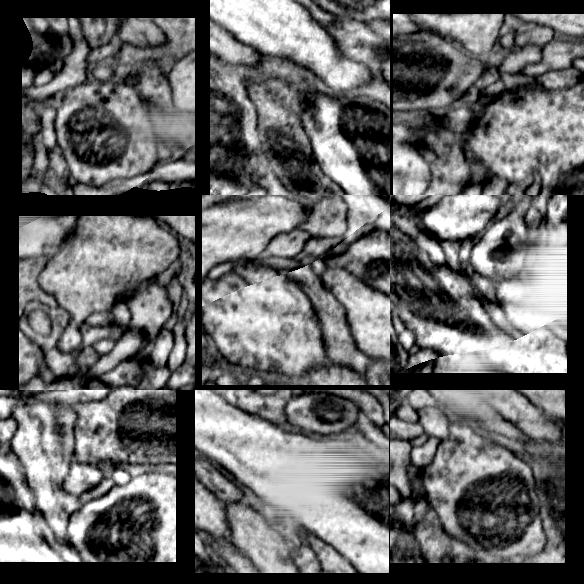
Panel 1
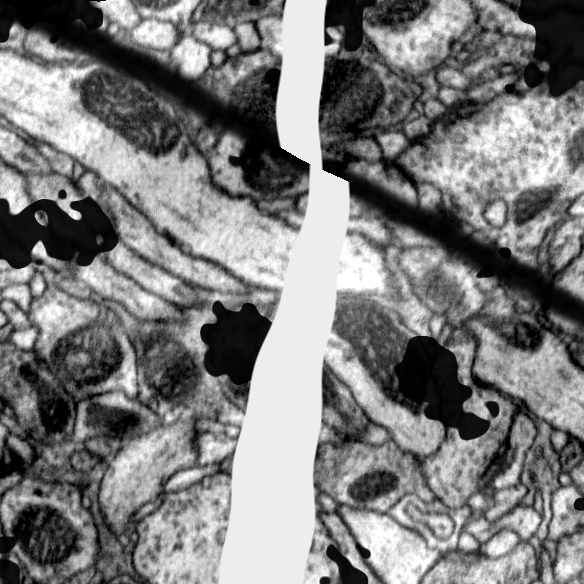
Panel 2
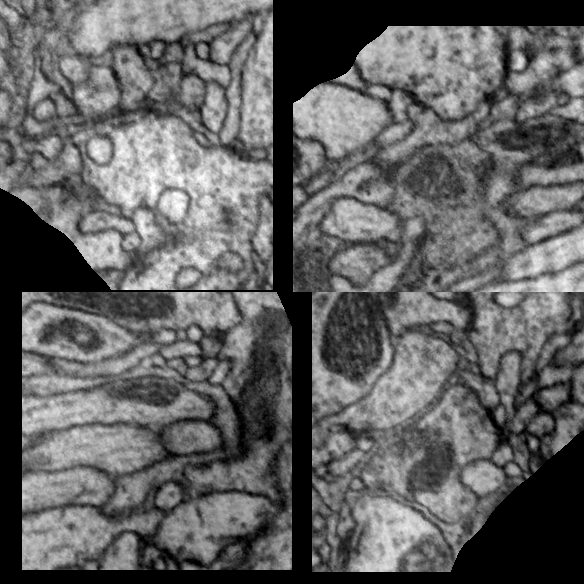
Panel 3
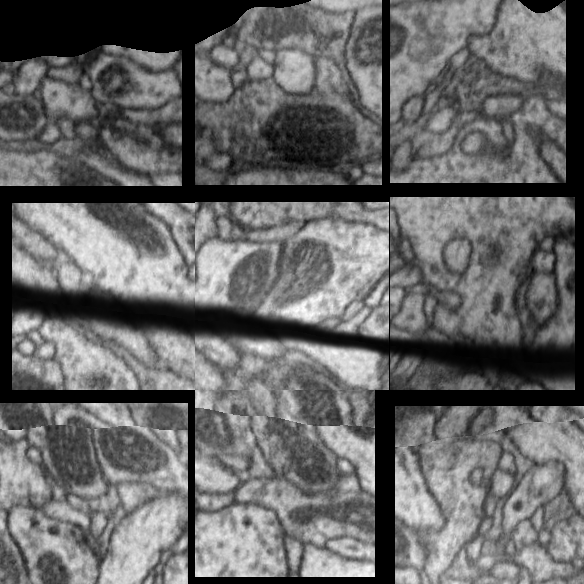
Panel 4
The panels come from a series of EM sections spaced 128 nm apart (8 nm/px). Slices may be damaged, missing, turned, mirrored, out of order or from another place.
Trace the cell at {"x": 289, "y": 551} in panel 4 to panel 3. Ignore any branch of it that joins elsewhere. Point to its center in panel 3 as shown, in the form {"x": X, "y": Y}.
{"x": 398, "y": 102}

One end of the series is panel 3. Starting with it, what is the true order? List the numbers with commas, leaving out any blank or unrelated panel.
3, 4, 2, 1

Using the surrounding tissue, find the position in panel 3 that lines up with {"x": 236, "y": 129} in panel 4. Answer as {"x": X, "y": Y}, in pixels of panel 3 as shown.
{"x": 475, "y": 393}

